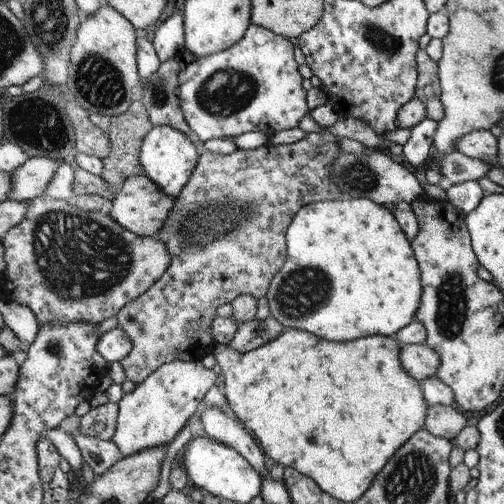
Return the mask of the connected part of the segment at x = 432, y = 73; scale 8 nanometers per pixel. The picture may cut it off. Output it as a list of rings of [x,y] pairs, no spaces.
[[[419,49],[416,54],[416,68],[418,80],[415,98],[426,106],[426,116],[440,122],[444,118],[444,104],[442,104],[442,88],[438,74],[438,64],[426,53]]]

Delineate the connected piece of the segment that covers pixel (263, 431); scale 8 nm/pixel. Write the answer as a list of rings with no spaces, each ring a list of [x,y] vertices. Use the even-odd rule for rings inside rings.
[[[285,329],[278,338],[274,338],[264,346],[250,352],[236,352],[235,349],[217,343],[213,352],[216,362],[224,374],[225,395],[229,409],[235,413],[236,418],[244,425],[244,428],[247,428],[252,436],[256,436],[260,440],[260,446],[264,449],[263,452],[268,454],[268,458],[272,458],[276,464],[295,468],[304,476],[310,476],[324,492],[344,502],[354,502],[365,494],[374,480],[378,478],[378,472],[383,470],[388,460],[425,425],[426,409],[429,407],[424,400],[421,383],[412,378],[400,362],[401,344],[397,344],[392,338],[382,335],[363,338],[364,340],[360,338],[360,340],[352,340],[352,342],[330,342],[330,340],[318,338],[311,332],[302,329]]]

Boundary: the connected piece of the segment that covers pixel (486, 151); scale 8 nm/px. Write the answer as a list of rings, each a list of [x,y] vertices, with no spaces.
[[[480,129],[468,132],[456,140],[456,151],[468,158],[486,162],[490,169],[498,165],[498,138],[492,135],[490,129]]]

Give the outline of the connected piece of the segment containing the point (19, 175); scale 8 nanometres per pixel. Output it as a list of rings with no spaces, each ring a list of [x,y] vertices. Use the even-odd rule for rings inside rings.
[[[48,157],[29,158],[12,176],[11,200],[31,201],[44,194],[52,182],[60,161]]]

